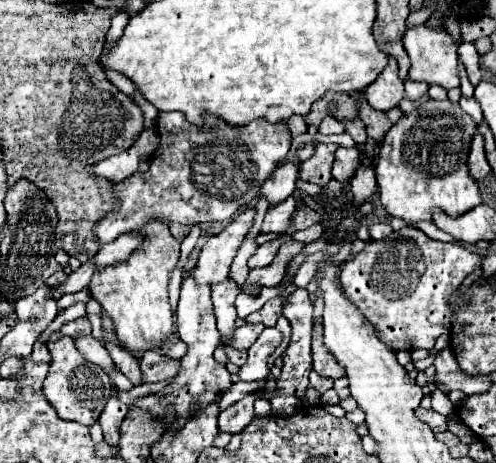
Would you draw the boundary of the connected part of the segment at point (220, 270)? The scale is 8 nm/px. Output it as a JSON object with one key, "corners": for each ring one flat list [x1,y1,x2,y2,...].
{"corners":[[245,210,231,224,227,224,225,230,211,236,203,244,197,264,191,270,191,276,197,284,225,282,229,278,229,266,253,224,253,216,255,210]]}

